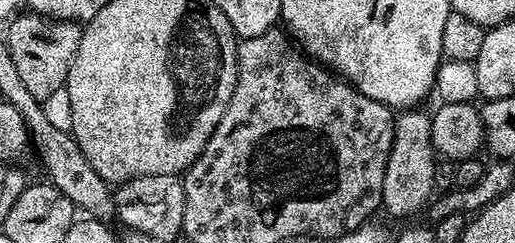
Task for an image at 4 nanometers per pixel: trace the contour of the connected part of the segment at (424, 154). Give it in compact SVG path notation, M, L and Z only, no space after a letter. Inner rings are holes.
M403 110L395 117L393 146L389 150L389 162L385 166L382 207L391 216L411 216L419 207L432 199L436 186L433 170L437 153L431 141L431 118L423 110Z

